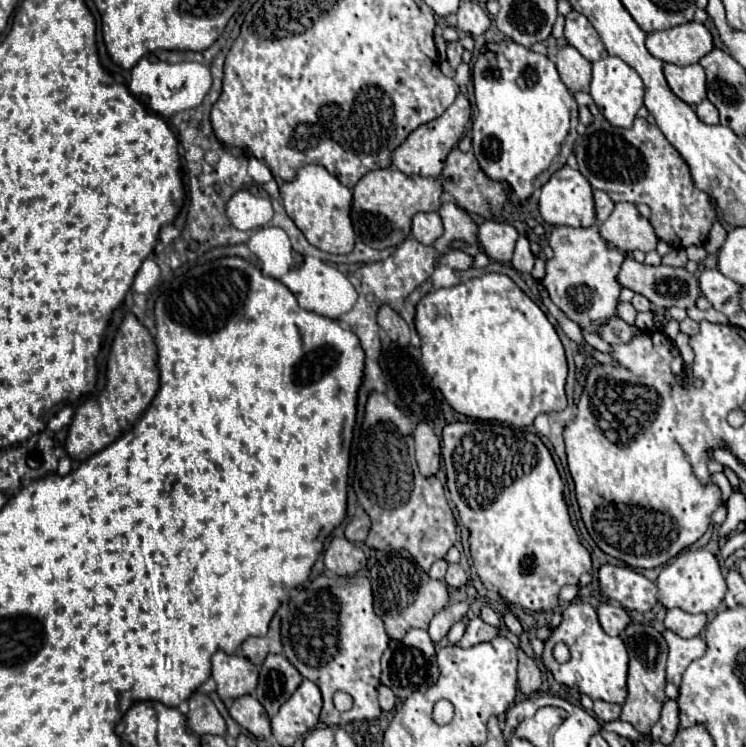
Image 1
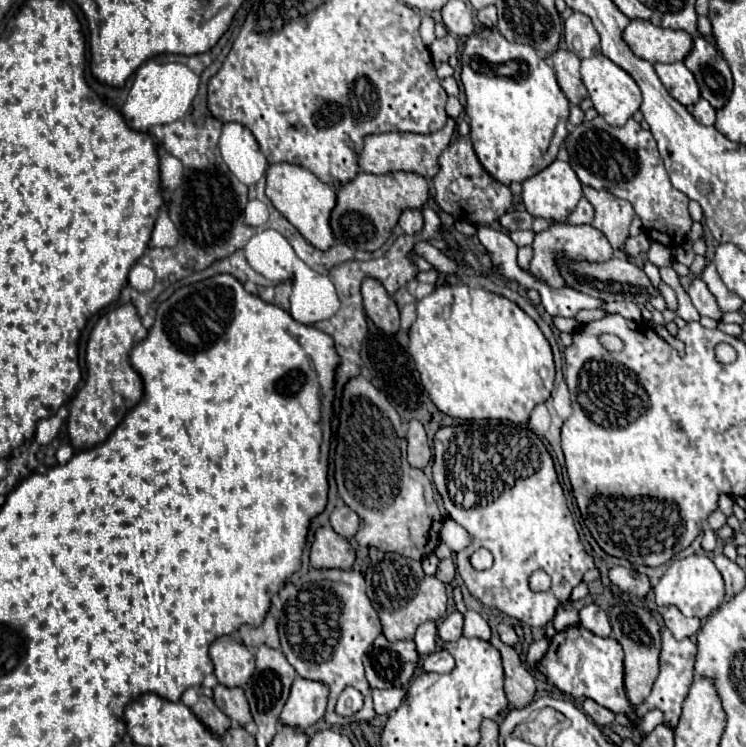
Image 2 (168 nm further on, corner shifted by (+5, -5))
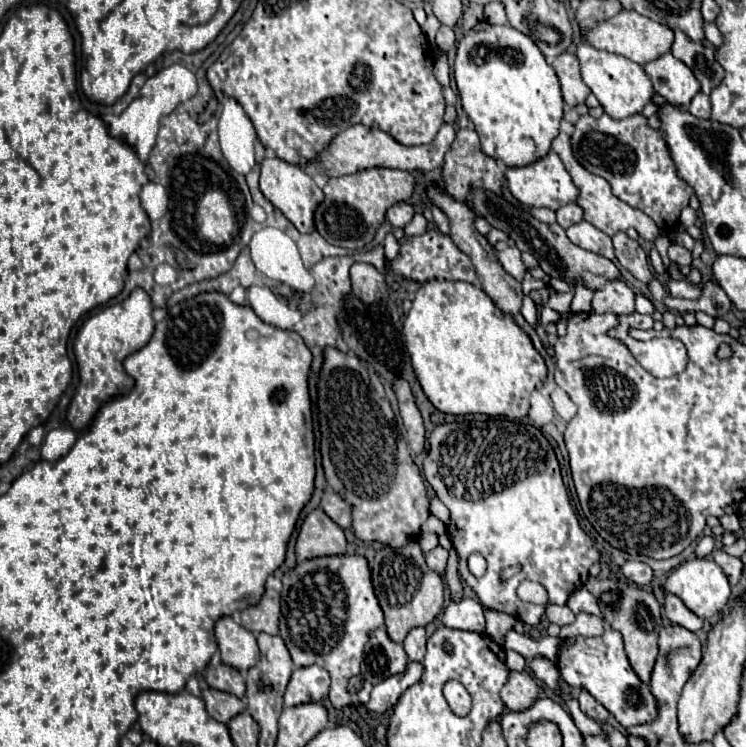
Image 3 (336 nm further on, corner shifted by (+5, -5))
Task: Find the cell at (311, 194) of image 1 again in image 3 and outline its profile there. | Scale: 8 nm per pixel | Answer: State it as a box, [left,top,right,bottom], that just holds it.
[260,158,324,232]

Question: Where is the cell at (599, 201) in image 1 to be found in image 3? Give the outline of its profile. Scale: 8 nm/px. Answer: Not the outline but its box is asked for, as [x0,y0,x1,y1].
[556,204,582,228]

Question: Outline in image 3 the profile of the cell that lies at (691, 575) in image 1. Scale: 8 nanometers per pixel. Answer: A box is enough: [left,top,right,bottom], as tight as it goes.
[664,558,730,618]

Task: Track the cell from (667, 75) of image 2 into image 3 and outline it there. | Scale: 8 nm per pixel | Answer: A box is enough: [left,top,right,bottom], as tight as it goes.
[644,52,700,106]

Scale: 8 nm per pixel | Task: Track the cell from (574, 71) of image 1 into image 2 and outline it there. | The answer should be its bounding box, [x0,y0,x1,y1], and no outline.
[552,48,588,104]

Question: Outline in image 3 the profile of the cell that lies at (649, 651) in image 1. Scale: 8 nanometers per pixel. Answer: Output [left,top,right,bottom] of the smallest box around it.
[586,576,662,684]

